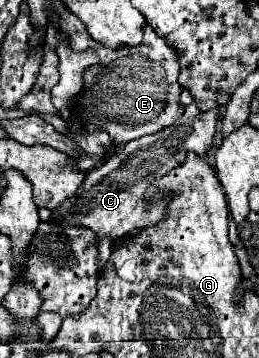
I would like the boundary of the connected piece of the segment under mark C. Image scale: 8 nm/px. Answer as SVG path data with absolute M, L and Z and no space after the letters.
M192 103L184 109L182 117L174 121L174 125L118 147L116 155L112 155L106 163L86 175L82 187L78 187L78 191L70 199L66 199L66 203L52 209L50 221L64 227L88 227L94 231L94 235L98 235L98 239L110 237L112 241L132 233L134 229L144 229L158 223L158 219L162 219L164 215L166 199L158 199L150 209L146 209L142 197L148 183L166 175L170 167L178 167L186 159L188 151L206 155L216 135L218 113L218 109L202 113L196 103Z

